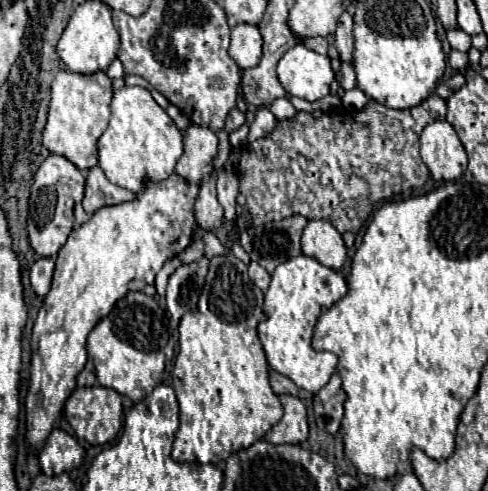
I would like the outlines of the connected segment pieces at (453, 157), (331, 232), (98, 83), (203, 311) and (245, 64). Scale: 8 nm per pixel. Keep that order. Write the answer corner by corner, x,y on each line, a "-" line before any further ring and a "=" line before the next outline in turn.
433,121
423,129
421,157
435,181
455,181
467,169
467,153
447,121
=
309,221
301,237
303,255
317,259
321,265
339,271
347,259
341,233
329,221
=
59,71
51,83
51,103
49,103
47,125
43,131
43,145
51,153
67,157
81,171
89,171
91,167
95,167
97,165
97,139
107,129
107,123
111,117
111,109
109,109
111,97
113,97
113,87
111,87
111,79
107,77
105,71
97,71
91,75
79,75
73,71
=
231,251
223,257
213,257
205,279
205,287
199,297
197,309
183,315
179,325
179,353
173,369
173,389
179,401
179,429
175,433
175,443
171,457
177,463
213,463
223,465
233,451
251,447
259,441
283,415
279,397
269,385
269,365
263,345
257,337
257,323
265,319
263,315
263,293
255,287
247,275
247,265
239,261
=
241,23
231,29
231,47
229,55
237,63
239,69
251,69
255,63
259,63
261,55
261,33
257,27

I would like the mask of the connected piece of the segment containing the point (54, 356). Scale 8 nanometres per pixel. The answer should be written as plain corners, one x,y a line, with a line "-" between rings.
177,173
169,179
147,185
143,193
135,201
121,203
115,207
101,207
95,215
81,227
75,227
69,235
67,243
59,249
59,257
55,263
55,275
51,291
47,293
43,307
33,325
31,335
31,377
29,377
29,391
25,397
25,417
27,417
27,431
25,441
31,451
41,451
47,435
53,431
55,419
61,415
65,399
73,393
77,375
81,373
87,361
87,335
91,329
113,309
113,305
125,297
129,291
141,291
145,285
155,281
155,275
163,267
163,263
179,253
191,243
195,233
195,211
193,201
199,193
197,185
183,181

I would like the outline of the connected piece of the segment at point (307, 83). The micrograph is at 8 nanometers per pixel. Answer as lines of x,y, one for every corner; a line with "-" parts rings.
301,43
291,47
291,51
279,59
275,73
289,95
307,101
329,95
329,85
335,79
329,57
319,55

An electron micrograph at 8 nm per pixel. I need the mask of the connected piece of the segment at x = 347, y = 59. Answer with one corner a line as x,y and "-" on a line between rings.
345,11
339,17
337,31
335,31
335,47
343,63
351,63
353,57
353,17

